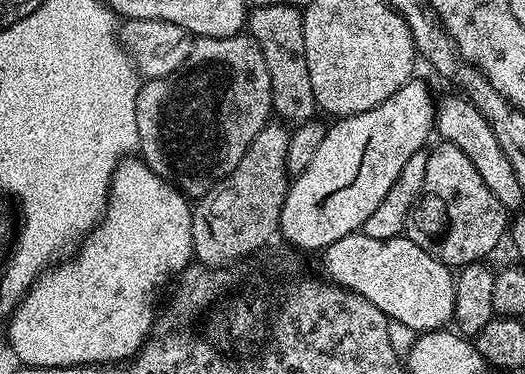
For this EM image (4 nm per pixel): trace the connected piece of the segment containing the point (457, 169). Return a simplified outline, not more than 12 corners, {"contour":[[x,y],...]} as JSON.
{"contour":[[457,145],[430,148],[405,234],[452,269],[509,215]]}

